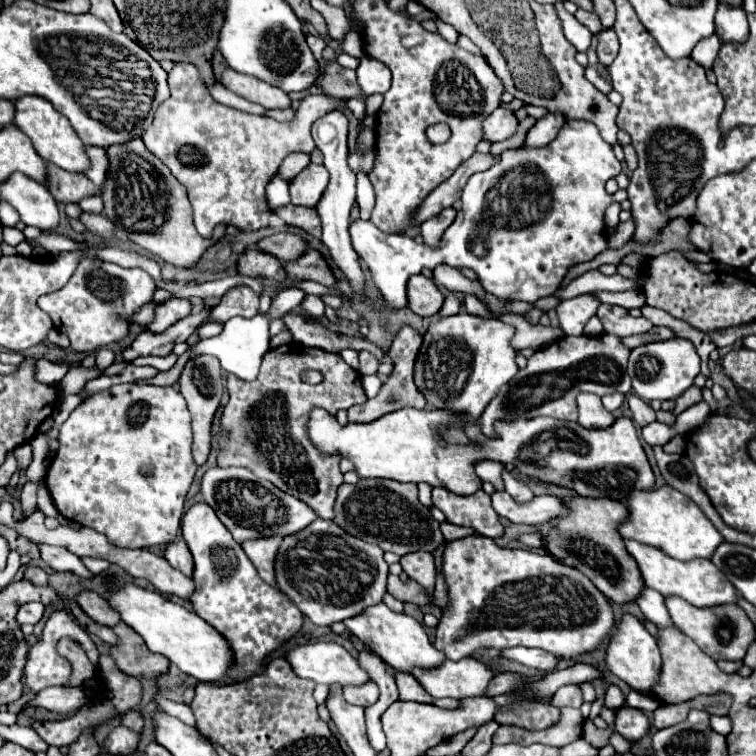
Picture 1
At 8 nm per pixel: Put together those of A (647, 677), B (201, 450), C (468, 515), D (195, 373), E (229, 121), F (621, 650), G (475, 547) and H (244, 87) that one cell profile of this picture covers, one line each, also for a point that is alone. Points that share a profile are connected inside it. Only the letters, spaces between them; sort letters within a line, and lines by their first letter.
A F
B D
C
E
G
H

